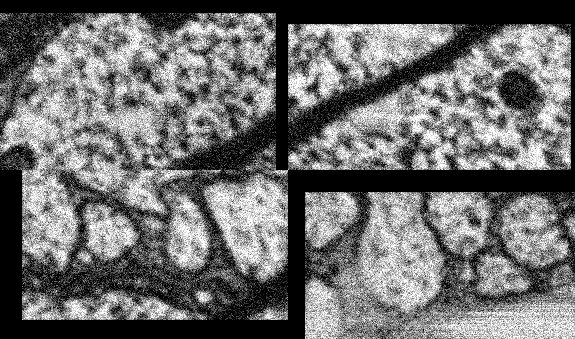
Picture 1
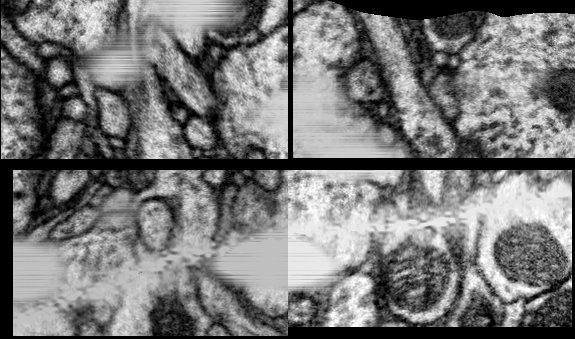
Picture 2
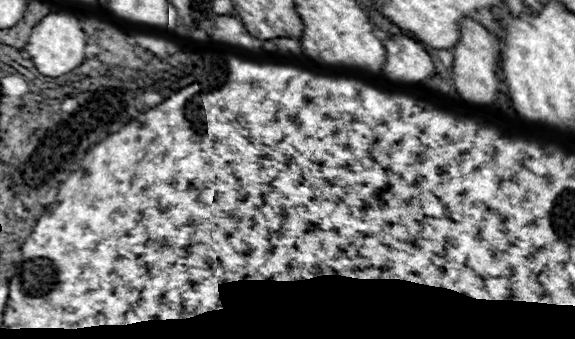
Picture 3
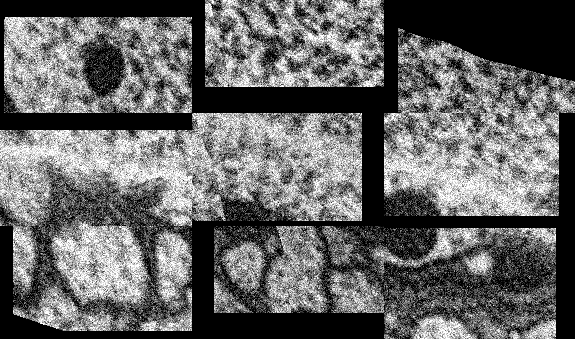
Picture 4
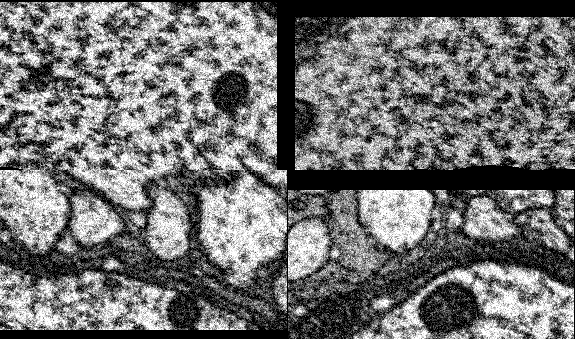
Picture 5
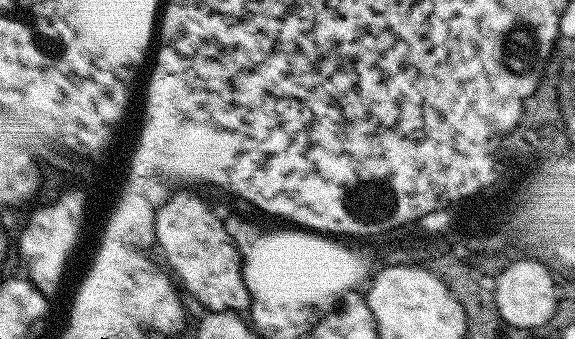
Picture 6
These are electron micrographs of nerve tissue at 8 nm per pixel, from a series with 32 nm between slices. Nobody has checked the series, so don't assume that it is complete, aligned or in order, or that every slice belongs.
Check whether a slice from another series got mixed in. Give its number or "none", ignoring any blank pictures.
2

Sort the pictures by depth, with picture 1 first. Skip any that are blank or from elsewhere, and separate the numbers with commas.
1, 4, 6, 5, 3

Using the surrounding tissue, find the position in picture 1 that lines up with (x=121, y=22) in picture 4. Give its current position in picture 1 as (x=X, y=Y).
(x=520, y=135)

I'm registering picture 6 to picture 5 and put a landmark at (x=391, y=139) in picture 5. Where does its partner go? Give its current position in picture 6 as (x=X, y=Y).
(x=438, y=12)

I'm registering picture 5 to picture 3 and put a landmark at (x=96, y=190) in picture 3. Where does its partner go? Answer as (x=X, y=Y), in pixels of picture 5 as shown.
(x=354, y=51)

